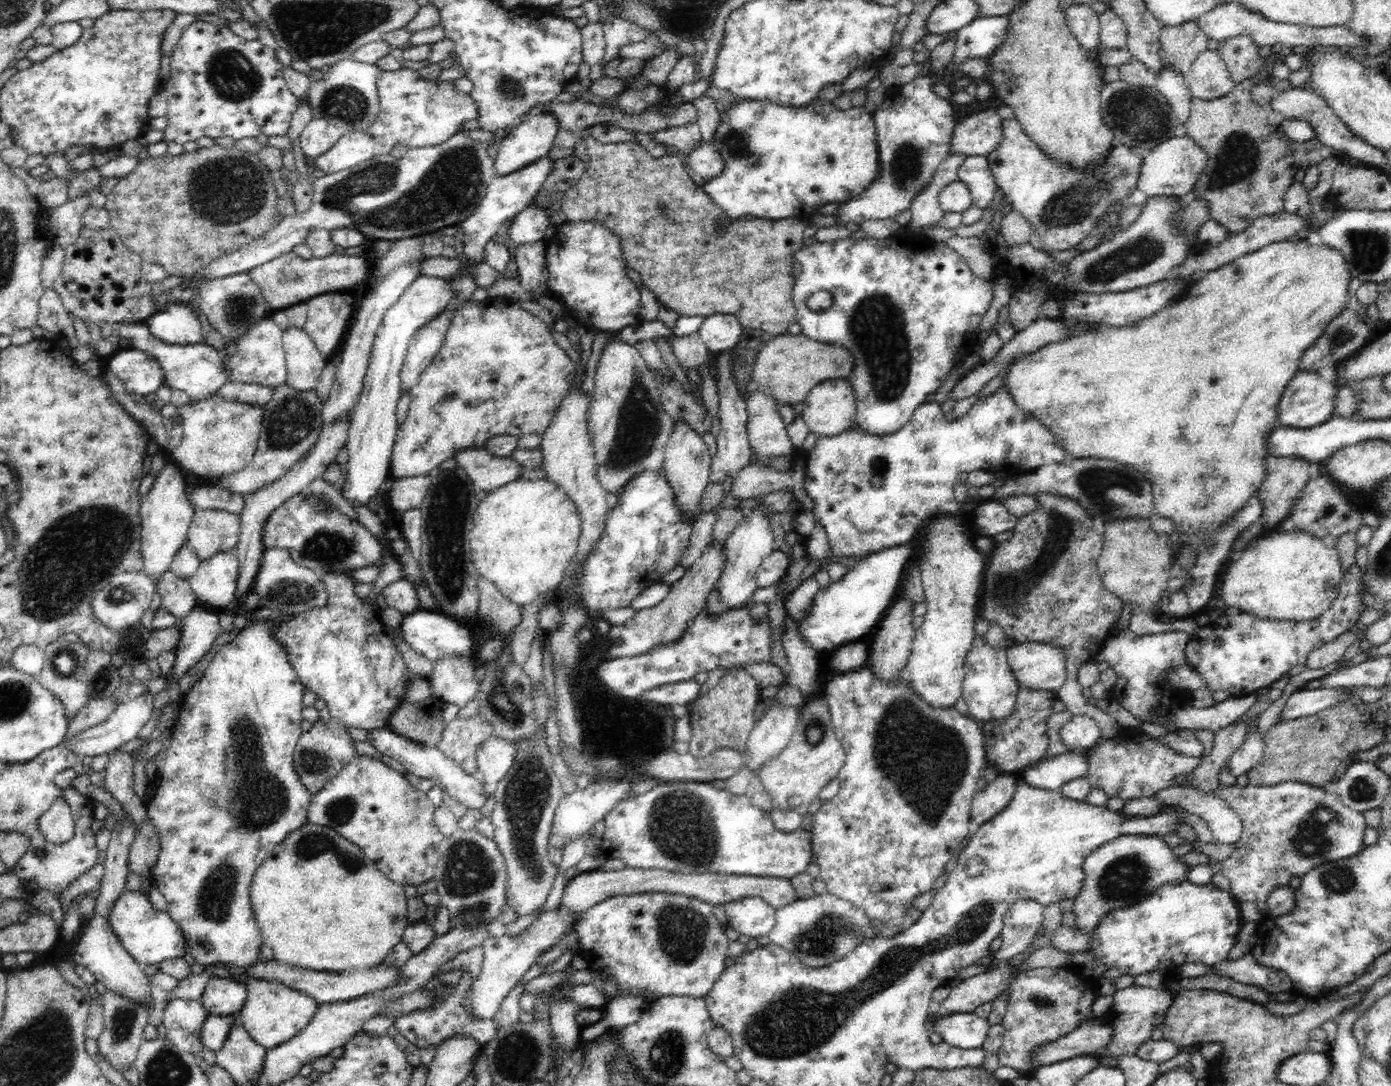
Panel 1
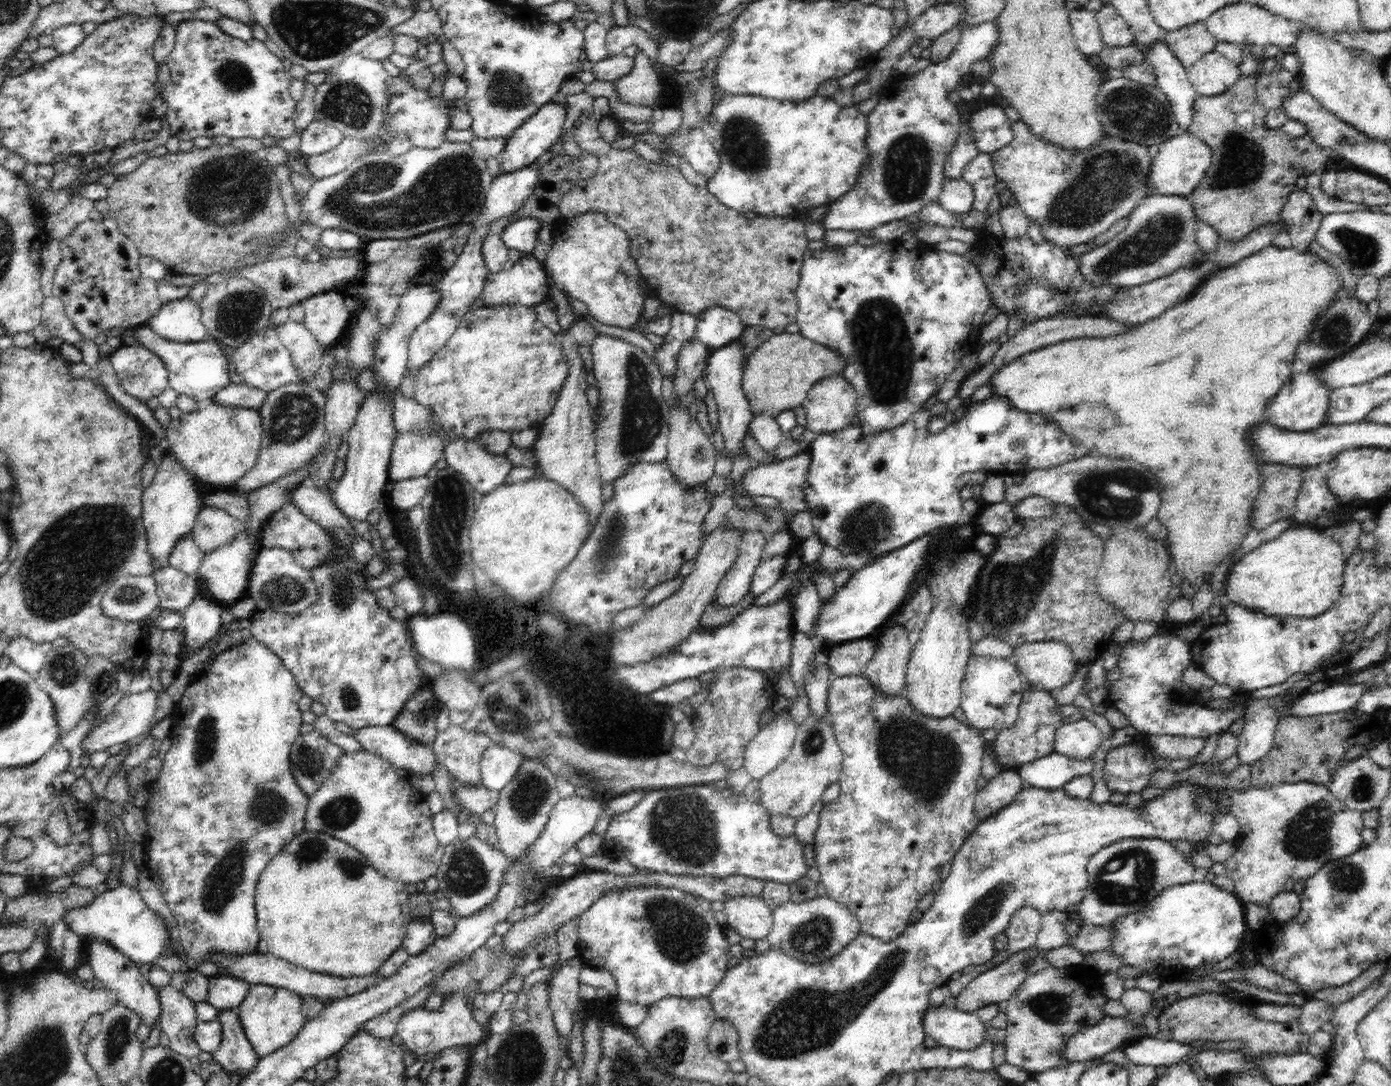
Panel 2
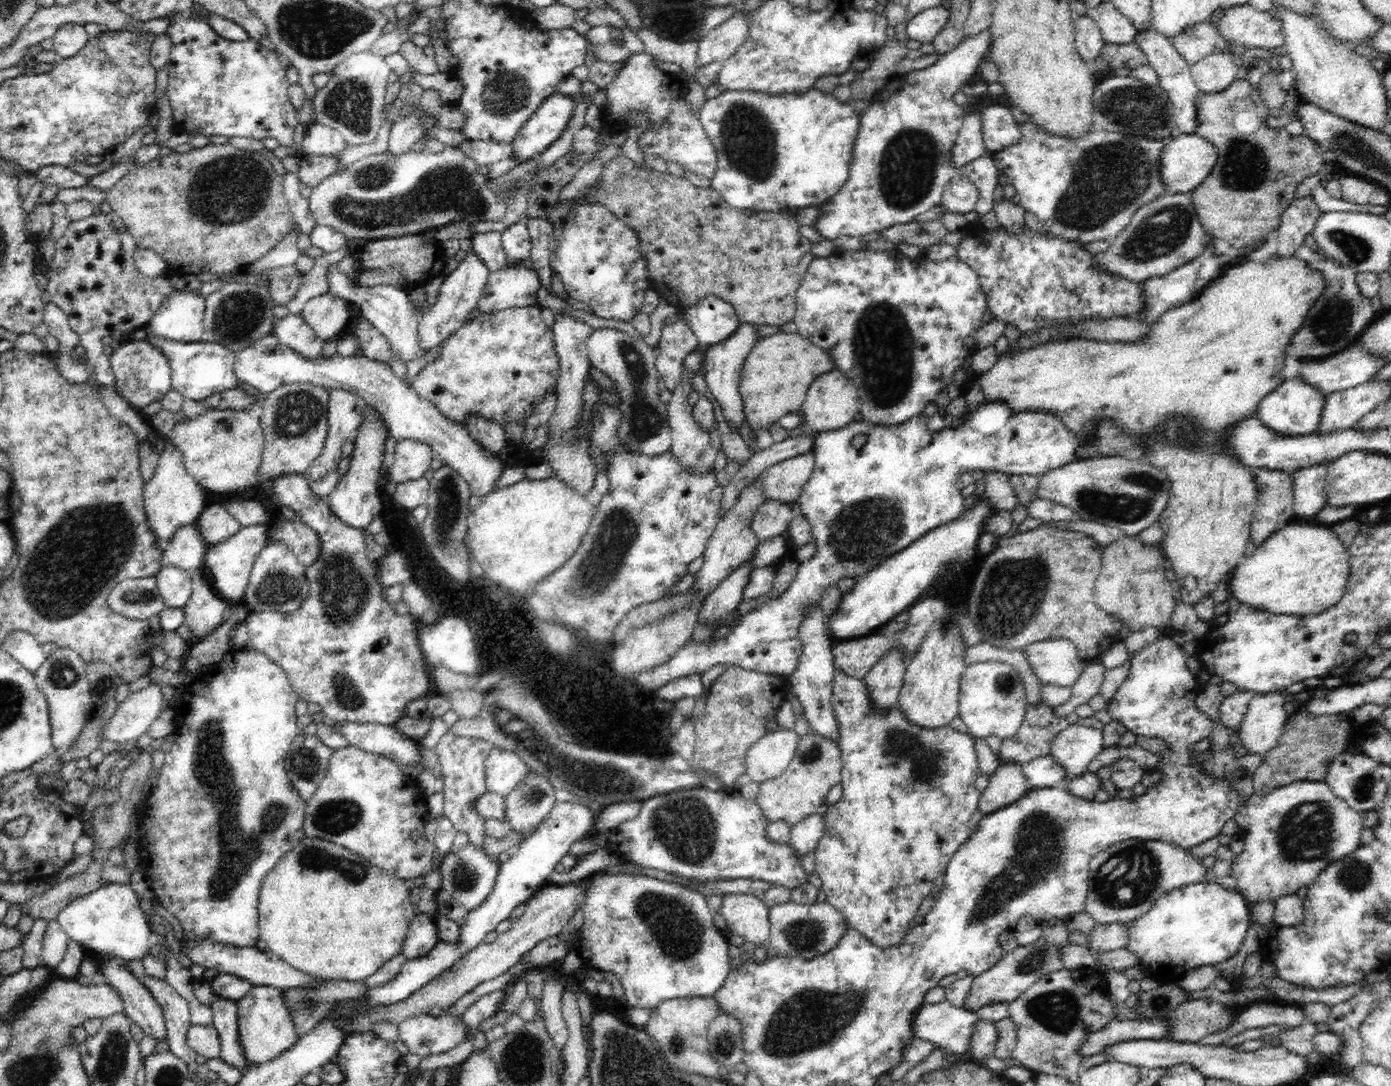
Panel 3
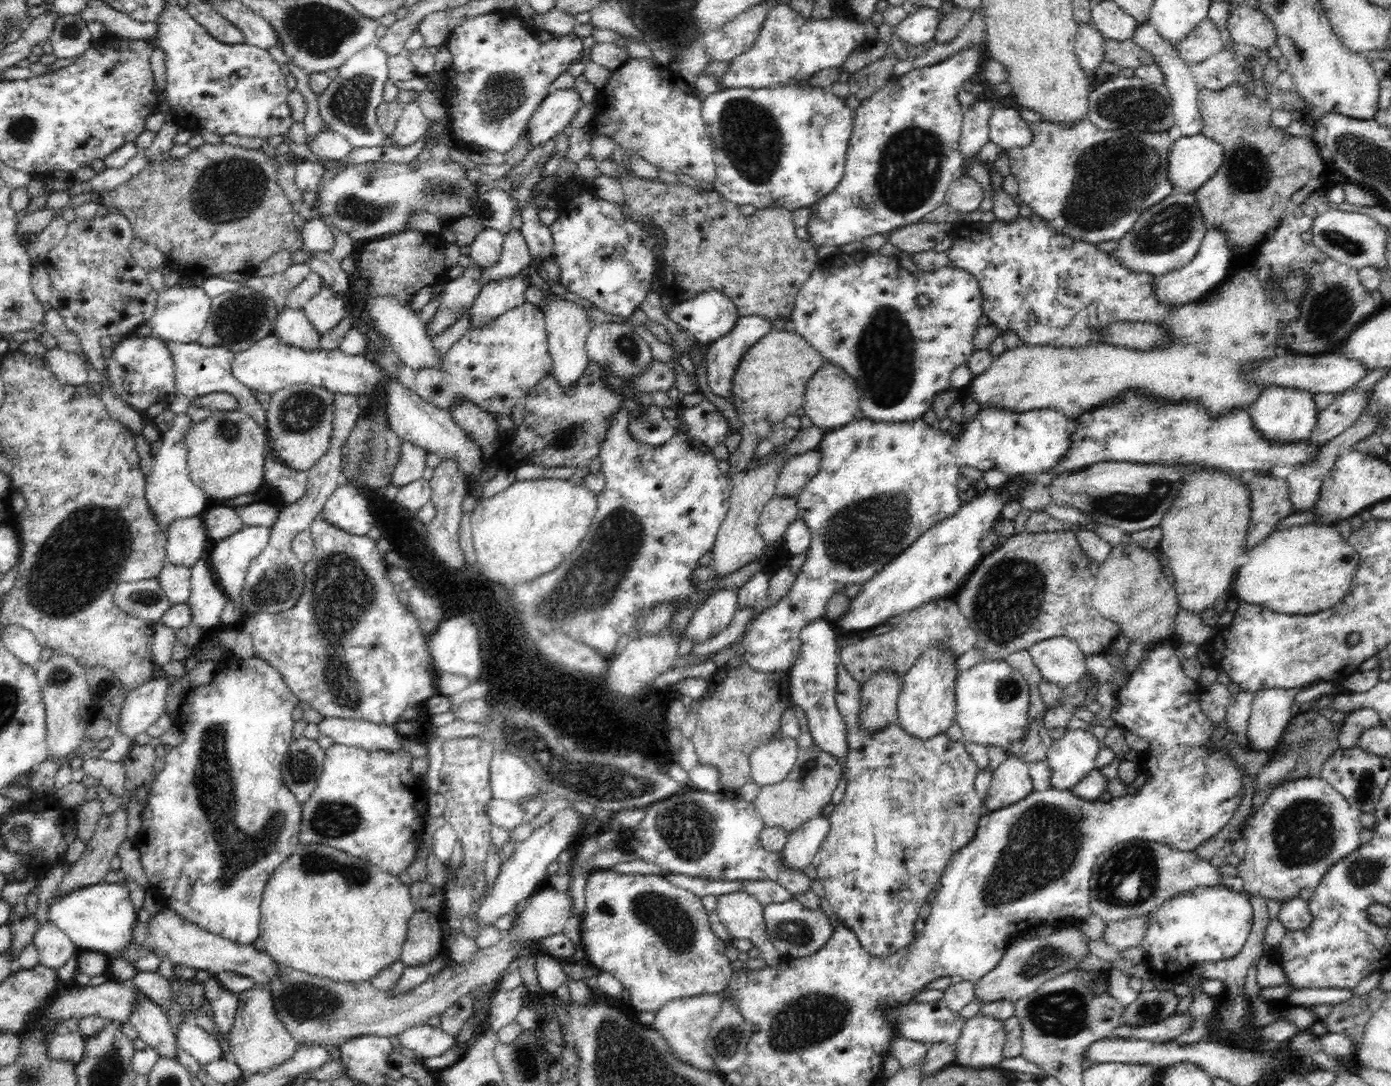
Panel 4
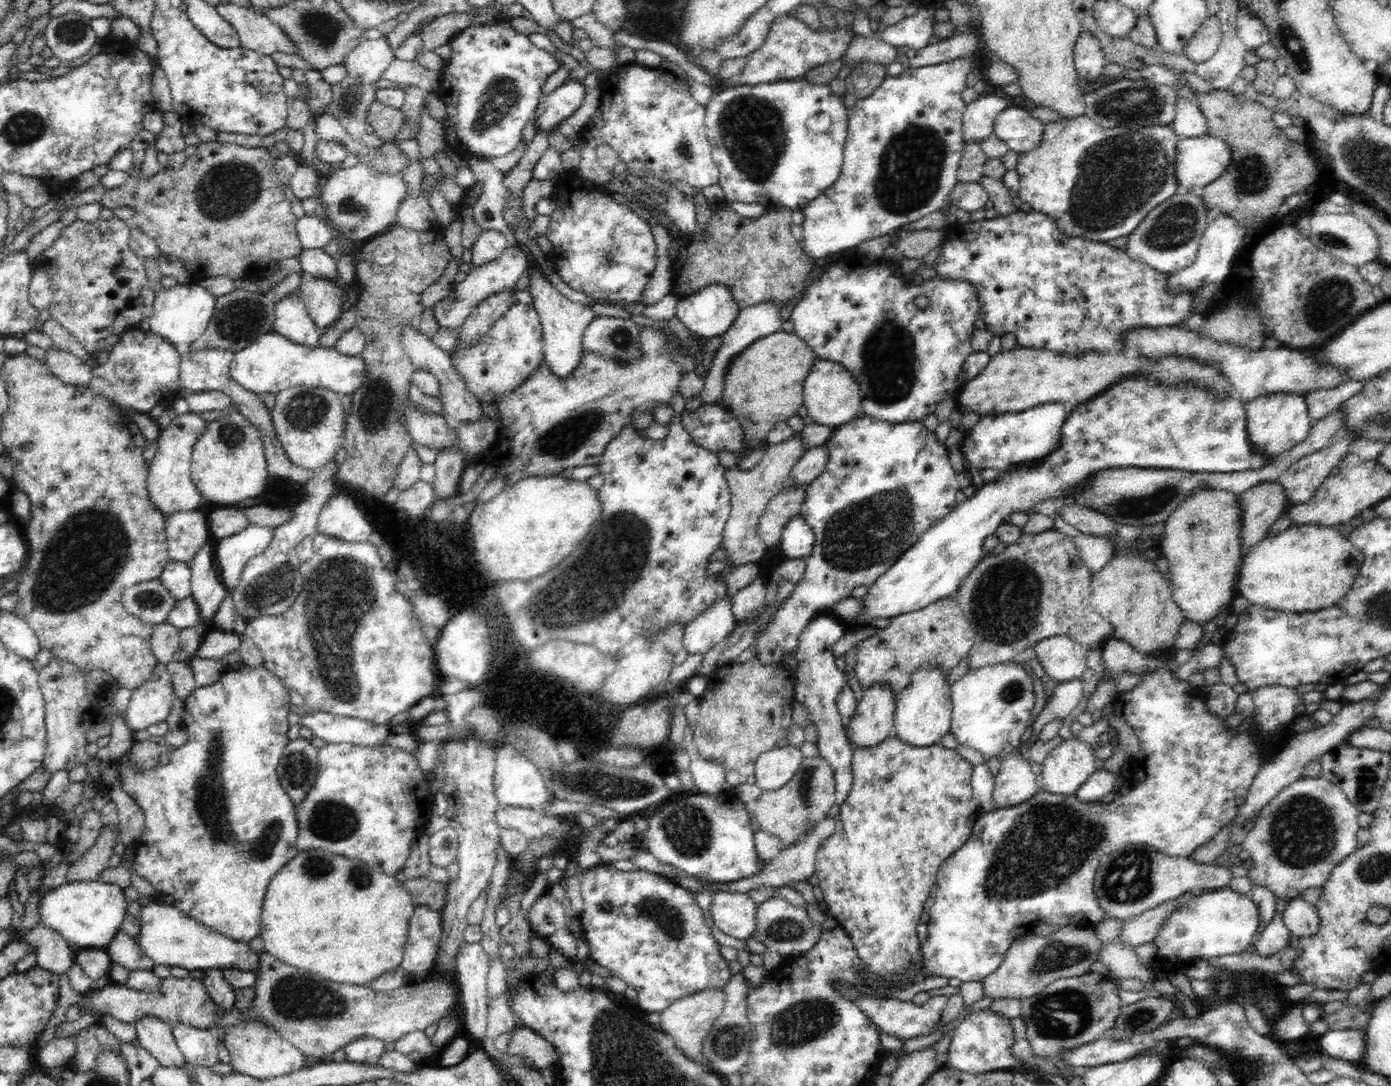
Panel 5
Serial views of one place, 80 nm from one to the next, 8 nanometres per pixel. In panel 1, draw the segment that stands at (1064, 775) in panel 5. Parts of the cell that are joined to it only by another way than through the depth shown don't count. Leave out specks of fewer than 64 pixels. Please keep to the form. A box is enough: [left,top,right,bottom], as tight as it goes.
[1060,715,1102,754]

